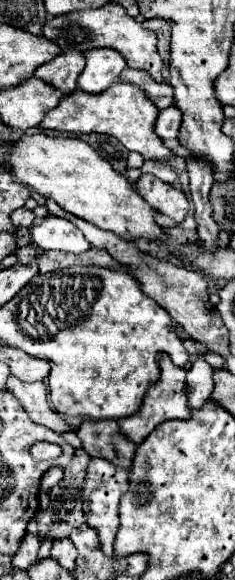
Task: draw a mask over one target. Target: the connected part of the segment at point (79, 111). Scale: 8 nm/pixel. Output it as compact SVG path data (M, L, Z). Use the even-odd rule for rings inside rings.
M118 81L100 95L88 95L88 93L84 93L84 91L80 93L76 89L72 95L60 99L60 103L52 111L48 111L48 115L44 115L44 119L40 121L38 127L44 131L72 133L76 137L90 135L90 133L112 135L128 151L136 151L144 159L164 161L166 157L172 155L172 151L166 149L162 139L158 139L158 135L154 135L154 131L152 131L152 123L156 123L156 115L158 115L158 109L152 107L152 103L148 103L148 99L144 99L142 91L136 91L136 87L132 87L132 83Z

